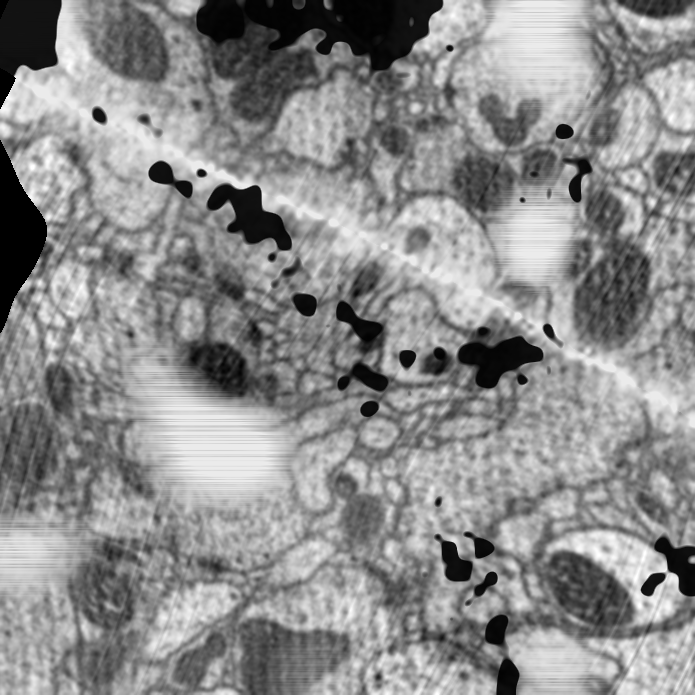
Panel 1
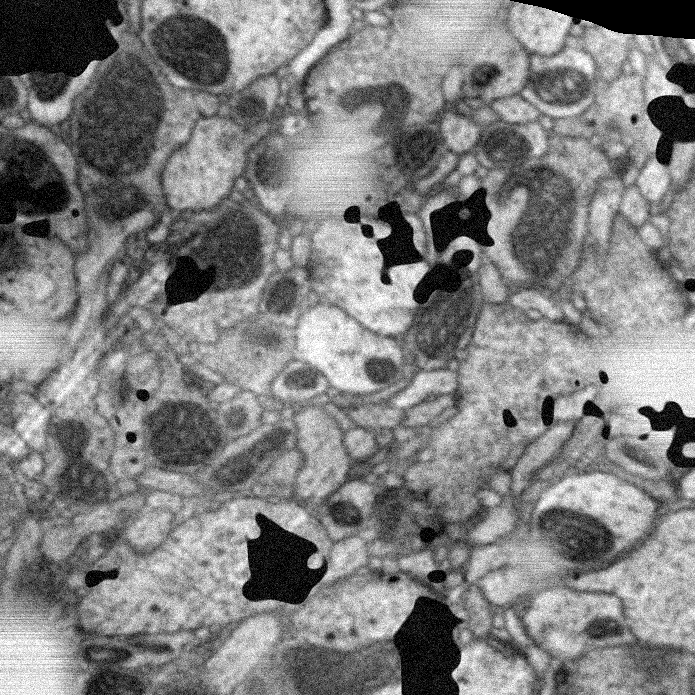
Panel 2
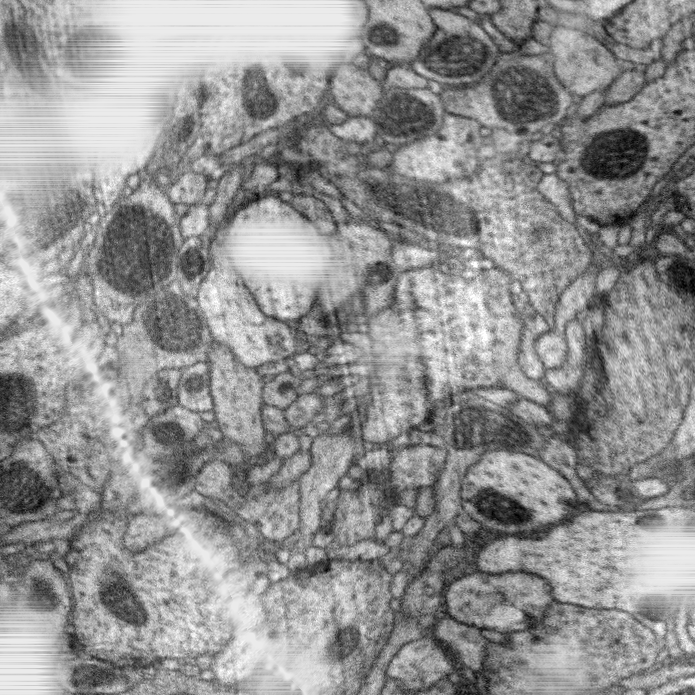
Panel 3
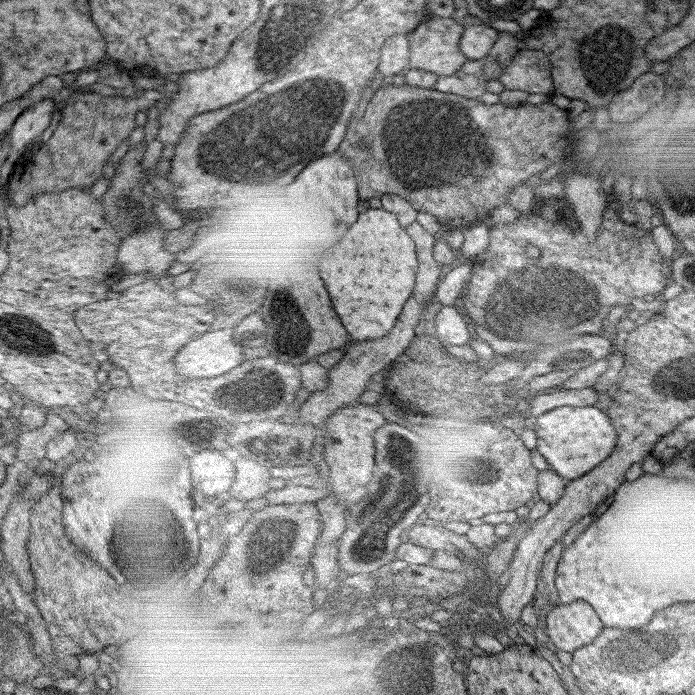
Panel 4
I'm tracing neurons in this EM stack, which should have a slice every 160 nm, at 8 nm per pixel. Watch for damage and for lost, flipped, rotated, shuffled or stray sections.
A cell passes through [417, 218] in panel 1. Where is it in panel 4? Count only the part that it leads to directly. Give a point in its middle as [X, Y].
[368, 275]

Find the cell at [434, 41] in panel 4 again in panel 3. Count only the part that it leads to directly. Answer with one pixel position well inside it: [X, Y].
[354, 90]

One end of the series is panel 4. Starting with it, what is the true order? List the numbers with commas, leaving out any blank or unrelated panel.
4, 3, 2, 1

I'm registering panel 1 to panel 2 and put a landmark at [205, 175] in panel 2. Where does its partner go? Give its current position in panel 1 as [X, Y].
[331, 119]

